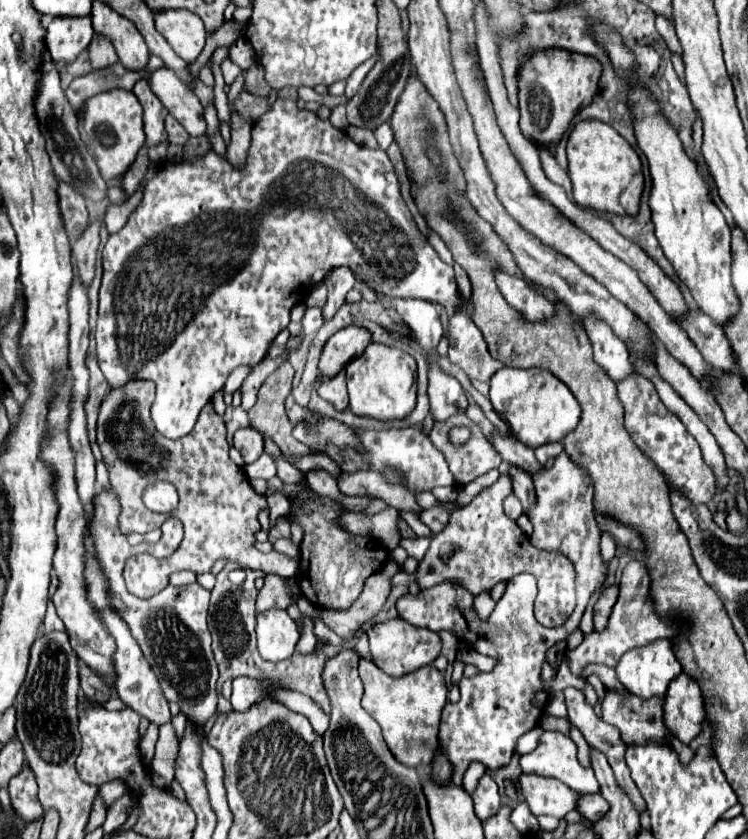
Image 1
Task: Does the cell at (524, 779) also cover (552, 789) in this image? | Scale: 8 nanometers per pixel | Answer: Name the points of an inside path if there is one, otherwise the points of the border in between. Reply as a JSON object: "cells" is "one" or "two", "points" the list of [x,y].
{"cells":"one","points":[[538,784]]}

